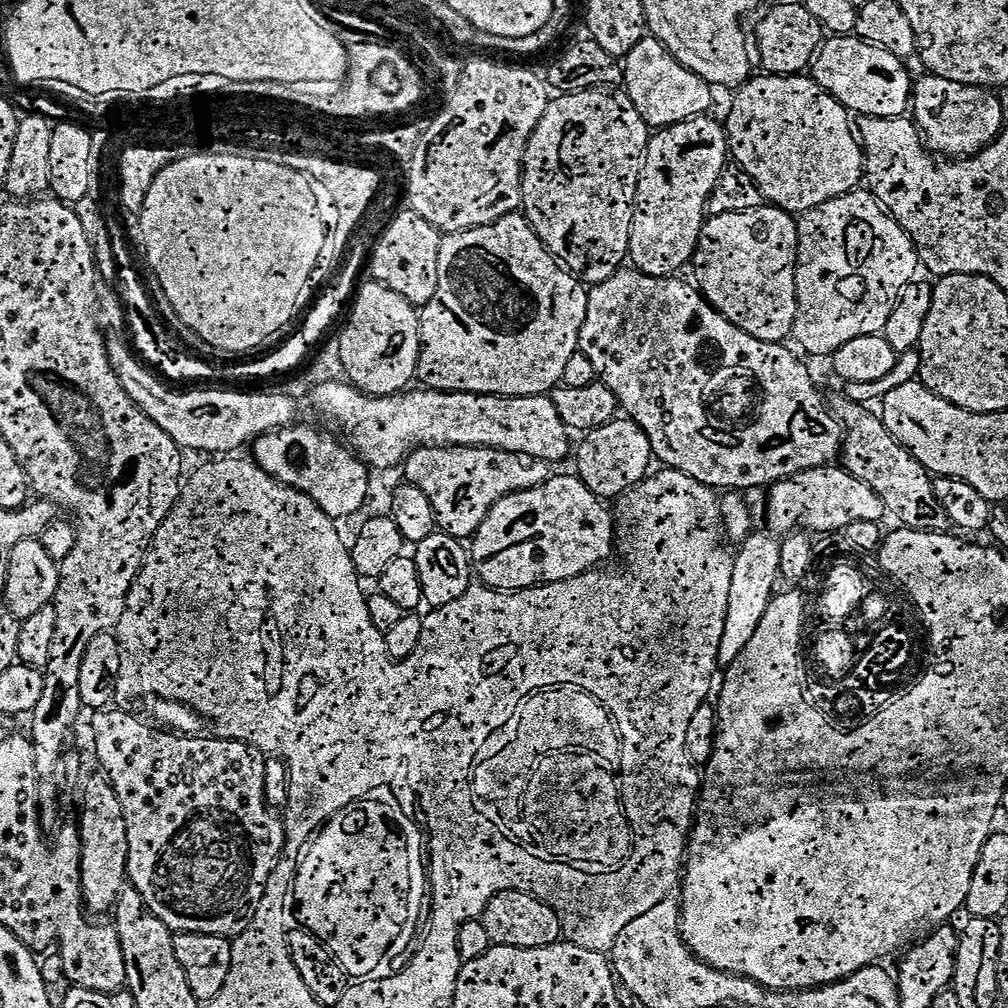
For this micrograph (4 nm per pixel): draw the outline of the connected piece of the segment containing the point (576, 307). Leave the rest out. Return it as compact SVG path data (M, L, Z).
M523 215L503 216L495 224L481 228L471 228L468 232L454 232L445 235L440 242L438 254L438 290L434 298L419 309L420 313L420 361L416 374L425 389L438 392L472 392L475 396L542 396L551 393L563 381L566 364L580 346L580 331L586 322L589 289L579 279L568 272L561 261L557 260L547 246L540 240L540 235L532 229Z

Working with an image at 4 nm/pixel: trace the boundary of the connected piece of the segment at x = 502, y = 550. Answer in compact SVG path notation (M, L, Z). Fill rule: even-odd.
M576 474L571 476L556 476L544 481L537 488L531 488L525 492L511 492L506 498L502 498L491 510L488 511L487 518L482 522L482 526L476 531L475 536L470 541L470 555L474 565L474 572L483 583L489 588L510 593L519 592L526 588L534 588L542 584L560 584L564 580L573 580L576 576L582 576L601 567L603 560L608 560L614 556L614 549L618 544L618 529L614 523L613 513L608 513L608 508L601 497L592 493Z

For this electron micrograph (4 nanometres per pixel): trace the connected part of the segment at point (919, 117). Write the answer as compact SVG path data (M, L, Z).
M929 72L915 81L911 107L913 121L924 136L925 145L940 156L975 156L986 145L992 144L1005 127L1006 109L993 91L972 87L970 83L950 82Z

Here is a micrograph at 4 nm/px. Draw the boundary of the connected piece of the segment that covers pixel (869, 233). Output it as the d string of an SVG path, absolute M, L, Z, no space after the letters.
M857 190L803 213L798 220L798 238L794 340L810 355L828 358L854 338L883 333L890 310L894 310L905 286L917 279L916 268L921 267L916 244L900 223L881 208L871 191Z

